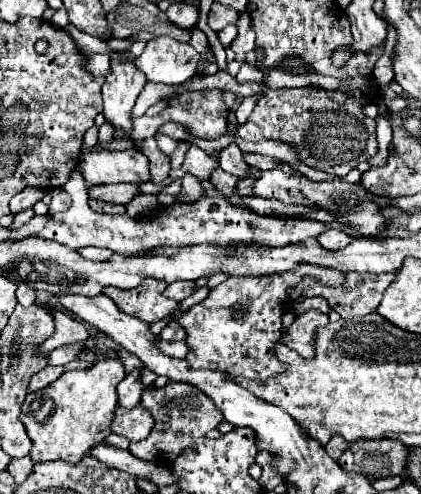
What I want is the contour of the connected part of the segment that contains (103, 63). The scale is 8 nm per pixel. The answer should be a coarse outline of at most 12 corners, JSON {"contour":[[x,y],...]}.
{"contour":[[92,54],[93,66],[89,66],[89,56],[85,69],[94,75],[107,75],[110,57]]}

